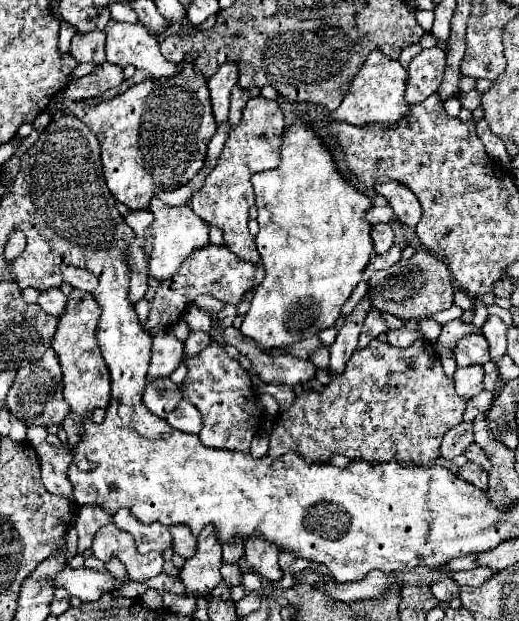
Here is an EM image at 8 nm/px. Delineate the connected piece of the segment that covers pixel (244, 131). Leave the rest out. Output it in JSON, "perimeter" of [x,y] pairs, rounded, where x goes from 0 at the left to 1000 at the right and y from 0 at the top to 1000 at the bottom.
{"perimeter":[[[507,155],[484,158],[476,164],[476,171],[468,174],[464,200],[441,213],[418,267],[403,277],[387,309],[380,309],[380,316],[372,316],[372,322],[368,322],[368,335],[380,348],[387,348],[395,357],[414,361],[430,370],[430,383],[434,383],[430,393],[457,415],[491,425],[491,457],[499,457],[507,451],[507,425],[503,425],[499,406],[491,399],[487,380],[476,370],[476,357],[480,357],[476,341],[491,329],[491,312],[487,312],[487,300],[480,290],[495,277],[538,267],[538,258],[541,258],[538,238],[545,229],[545,216],[549,216],[545,180],[534,171],[534,164],[511,161]]]}

